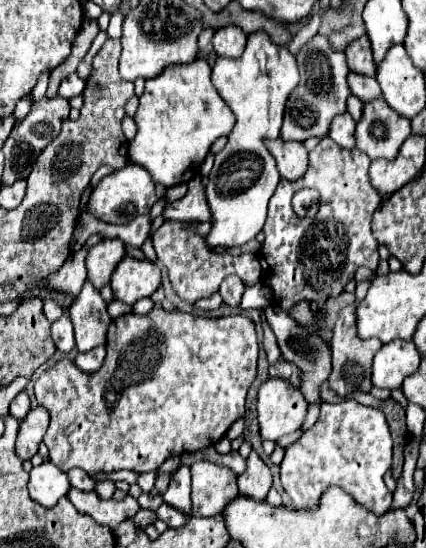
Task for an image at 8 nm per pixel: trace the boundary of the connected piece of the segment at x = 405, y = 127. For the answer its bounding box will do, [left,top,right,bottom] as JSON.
[356,99,410,159]

